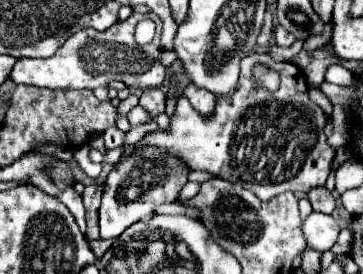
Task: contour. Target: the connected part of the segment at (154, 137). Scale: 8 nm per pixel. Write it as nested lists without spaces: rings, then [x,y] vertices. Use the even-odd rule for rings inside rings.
[[[258,53],[244,57],[240,69],[236,93],[232,93],[232,97],[216,97],[212,117],[200,117],[188,99],[180,97],[170,121],[170,131],[150,133],[140,143],[168,149],[180,155],[190,169],[208,171],[238,183],[252,191],[260,201],[270,201],[284,191],[306,195],[310,189],[322,187],[330,173],[336,149],[326,143],[324,133],[330,115],[310,101],[304,73],[294,63],[276,63],[268,55]],[[258,63],[280,73],[280,87],[276,91],[256,85],[252,69]]]

